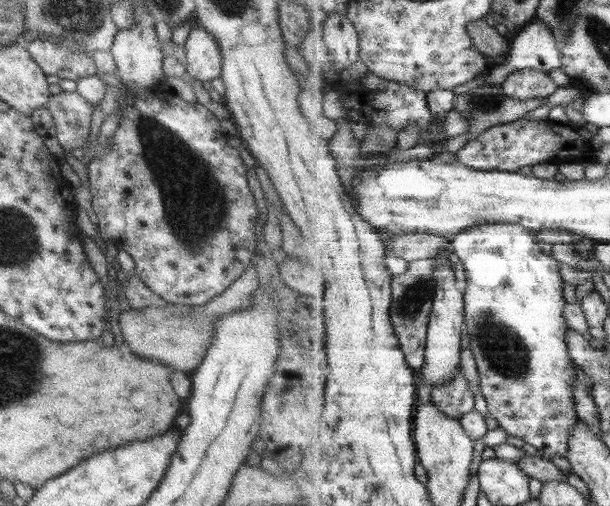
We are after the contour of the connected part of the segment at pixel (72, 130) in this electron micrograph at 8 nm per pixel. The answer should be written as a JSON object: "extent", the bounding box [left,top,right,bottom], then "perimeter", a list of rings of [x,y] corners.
{"extent":[47,91,93,151],"perimeter":[[[77,91],[53,94],[47,102],[55,122],[56,136],[64,151],[86,149],[93,106]]]}

